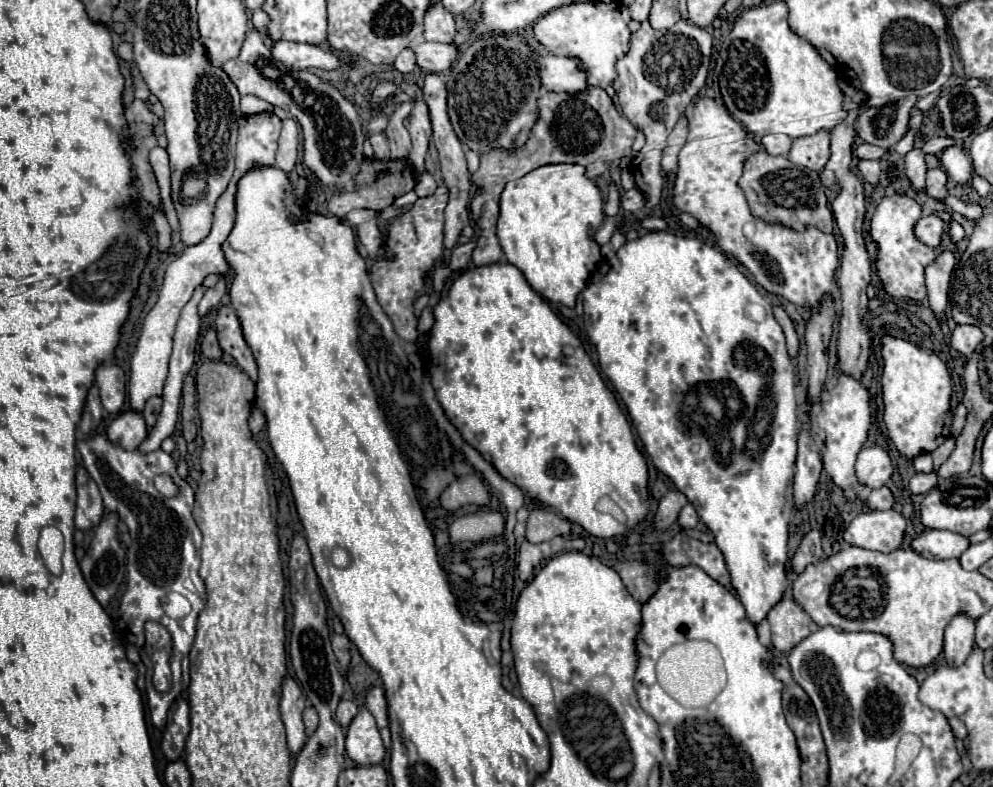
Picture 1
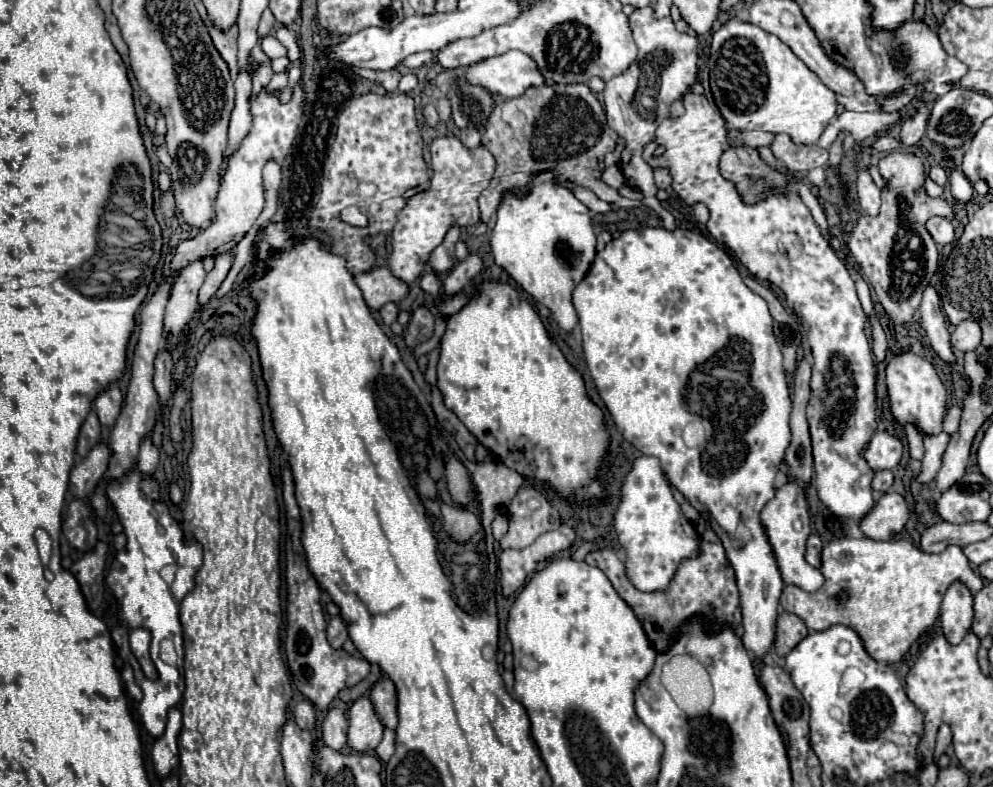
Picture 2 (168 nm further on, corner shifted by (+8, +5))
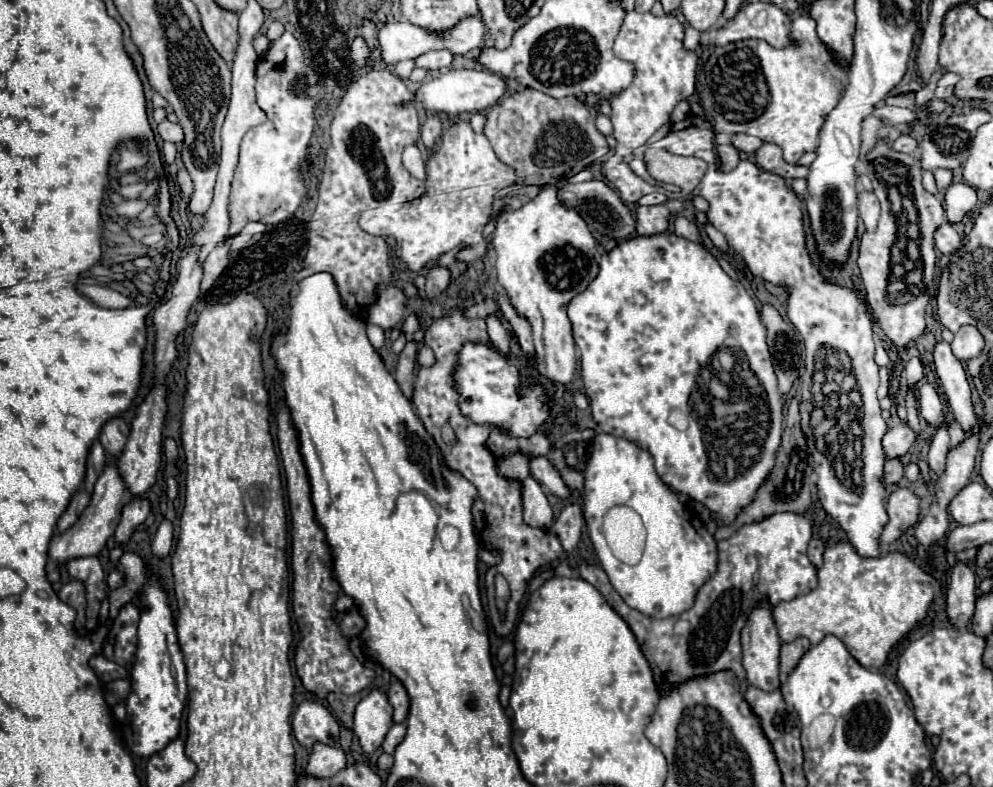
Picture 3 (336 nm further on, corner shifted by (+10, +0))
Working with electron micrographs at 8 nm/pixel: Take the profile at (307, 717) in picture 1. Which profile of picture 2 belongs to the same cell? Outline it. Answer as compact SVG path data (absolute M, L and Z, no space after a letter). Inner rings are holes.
M301 700L301 702L295 706L293 718L295 718L295 724L297 724L301 730L309 730L309 732L315 730L317 714L315 714L315 706L313 706L309 700Z

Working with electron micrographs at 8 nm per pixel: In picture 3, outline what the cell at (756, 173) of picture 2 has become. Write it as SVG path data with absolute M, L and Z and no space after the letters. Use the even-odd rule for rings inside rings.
M717 145L717 153L721 159L721 171L729 173L735 169L735 147L733 145Z

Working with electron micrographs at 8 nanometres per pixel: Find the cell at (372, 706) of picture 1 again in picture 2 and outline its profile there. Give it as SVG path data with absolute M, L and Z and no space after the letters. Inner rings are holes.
M389 678L379 680L371 688L371 700L373 700L373 706L375 706L381 722L387 728L397 728L397 692L395 692L393 680L389 680Z

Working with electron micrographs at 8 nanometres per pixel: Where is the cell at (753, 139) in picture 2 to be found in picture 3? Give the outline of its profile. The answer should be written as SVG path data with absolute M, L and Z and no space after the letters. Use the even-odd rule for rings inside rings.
M733 135L733 147L747 151L747 153L755 153L759 147L763 145L763 141L759 137L751 137L751 135Z

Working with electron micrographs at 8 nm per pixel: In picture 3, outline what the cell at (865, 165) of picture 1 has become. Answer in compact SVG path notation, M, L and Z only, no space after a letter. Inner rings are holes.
M861 189L859 197L857 197L857 203L859 203L859 217L863 219L865 229L875 231L877 221L879 221L879 199L875 197L873 191Z

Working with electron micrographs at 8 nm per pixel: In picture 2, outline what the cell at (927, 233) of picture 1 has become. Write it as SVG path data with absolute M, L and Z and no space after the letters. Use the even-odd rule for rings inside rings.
M939 216L931 218L931 220L927 222L927 230L929 230L929 234L933 236L933 240L935 240L939 246L951 244L953 238L955 238L953 224L951 224L951 220L947 220L947 218L939 218Z

